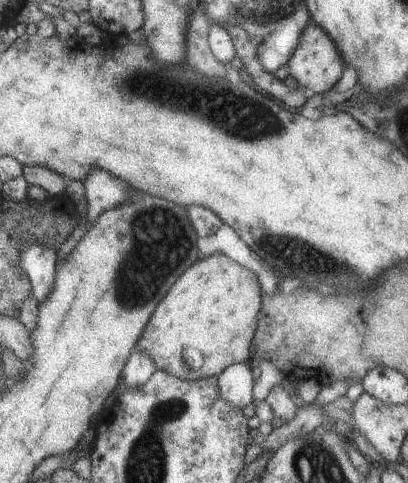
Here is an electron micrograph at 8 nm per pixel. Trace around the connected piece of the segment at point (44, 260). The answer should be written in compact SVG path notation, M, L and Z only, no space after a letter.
M26 243L20 251L20 269L28 275L32 287L32 297L42 301L52 289L56 251L38 243Z

